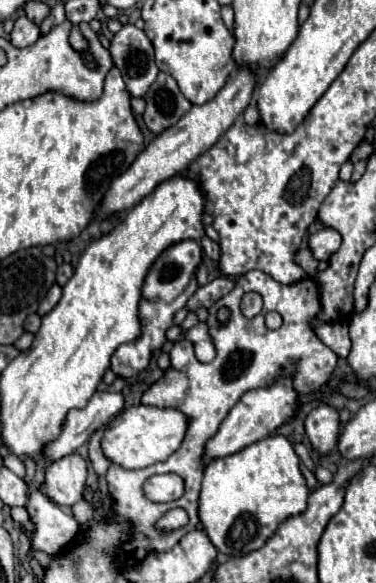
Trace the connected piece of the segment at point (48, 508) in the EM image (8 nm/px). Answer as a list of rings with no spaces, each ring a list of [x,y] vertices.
[[[39,491],[29,497],[29,515],[37,525],[33,549],[41,549],[49,555],[57,555],[79,531],[79,523]]]

